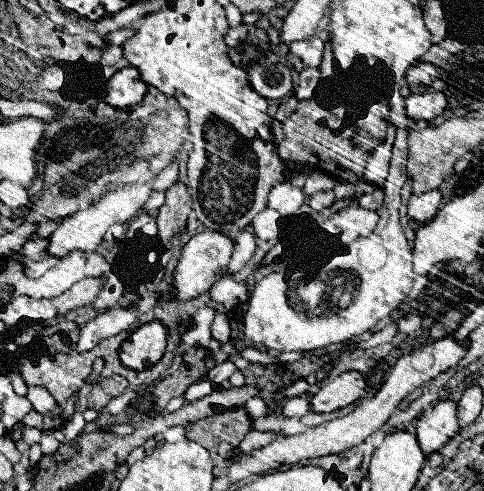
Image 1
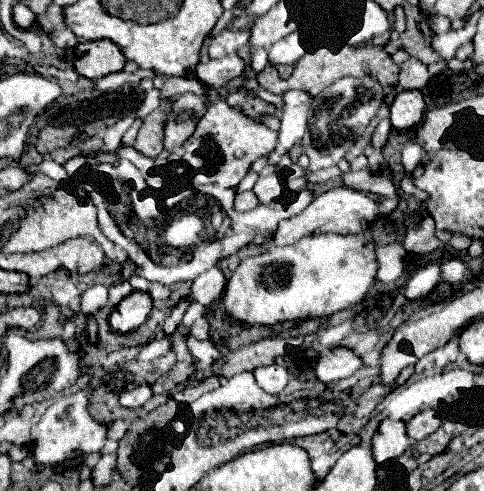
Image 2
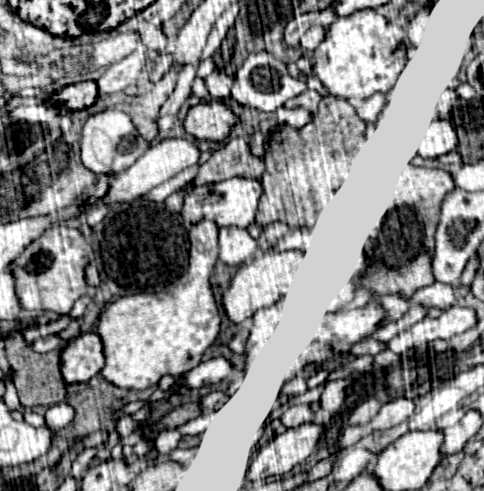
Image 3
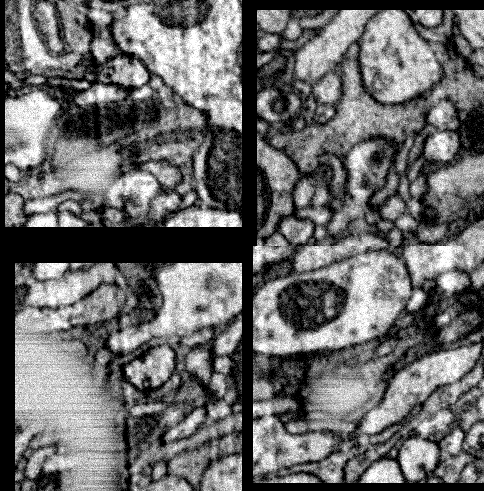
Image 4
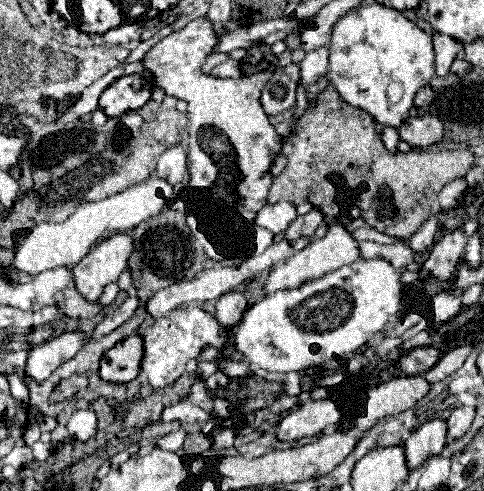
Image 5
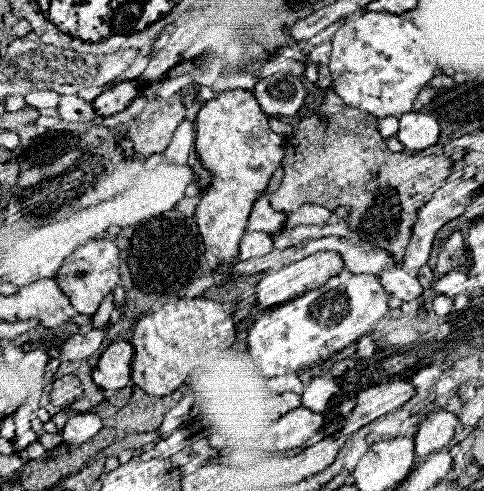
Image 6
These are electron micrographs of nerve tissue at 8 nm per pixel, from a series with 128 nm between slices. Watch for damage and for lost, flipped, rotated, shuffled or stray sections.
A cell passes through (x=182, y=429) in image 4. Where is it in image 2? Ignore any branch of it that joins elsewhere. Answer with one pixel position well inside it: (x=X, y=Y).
(x=132, y=400)

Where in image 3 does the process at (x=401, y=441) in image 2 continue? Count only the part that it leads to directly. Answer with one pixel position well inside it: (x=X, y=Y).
(x=455, y=437)

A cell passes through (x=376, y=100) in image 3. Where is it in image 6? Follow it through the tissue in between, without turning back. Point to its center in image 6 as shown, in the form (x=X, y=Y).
(x=388, y=127)

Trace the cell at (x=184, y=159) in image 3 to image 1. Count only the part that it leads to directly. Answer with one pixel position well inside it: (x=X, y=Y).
(x=84, y=231)

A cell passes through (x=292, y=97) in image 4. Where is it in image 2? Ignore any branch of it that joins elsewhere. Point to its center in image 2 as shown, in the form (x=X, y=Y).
(x=215, y=73)

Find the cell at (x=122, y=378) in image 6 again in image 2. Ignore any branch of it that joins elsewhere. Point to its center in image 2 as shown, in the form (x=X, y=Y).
(x=134, y=311)

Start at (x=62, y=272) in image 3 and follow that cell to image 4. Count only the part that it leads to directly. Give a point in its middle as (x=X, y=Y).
(x=168, y=202)

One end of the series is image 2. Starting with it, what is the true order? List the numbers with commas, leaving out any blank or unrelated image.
2, 4, 1, 5, 6, 3

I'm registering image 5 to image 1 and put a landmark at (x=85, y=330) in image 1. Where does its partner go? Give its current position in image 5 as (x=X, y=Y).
(x=71, y=335)

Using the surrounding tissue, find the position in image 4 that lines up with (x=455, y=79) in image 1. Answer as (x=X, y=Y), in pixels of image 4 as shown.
(x=471, y=117)

